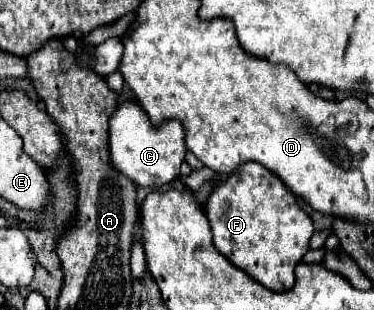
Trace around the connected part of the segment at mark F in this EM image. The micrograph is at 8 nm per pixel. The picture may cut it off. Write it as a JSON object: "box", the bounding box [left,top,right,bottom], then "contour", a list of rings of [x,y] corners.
{"box":[205,162,313,292],"contour":[[[257,162],[241,168],[217,186],[205,206],[215,248],[265,288],[287,292],[295,284],[295,266],[309,250],[313,222],[277,174]]]}

